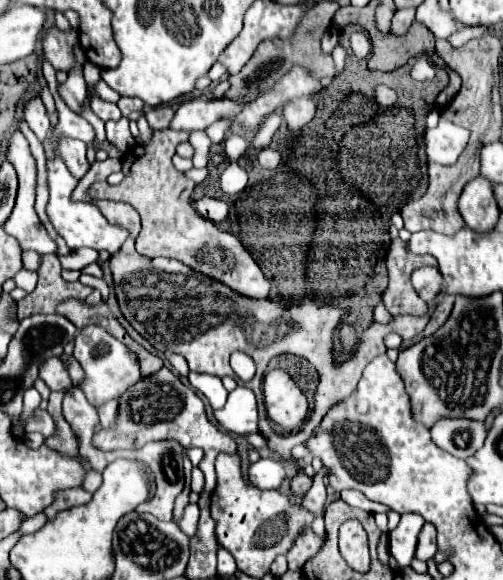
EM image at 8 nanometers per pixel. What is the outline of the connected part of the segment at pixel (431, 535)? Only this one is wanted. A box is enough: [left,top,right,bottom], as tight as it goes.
[415,523,437,561]

